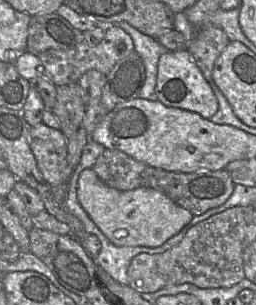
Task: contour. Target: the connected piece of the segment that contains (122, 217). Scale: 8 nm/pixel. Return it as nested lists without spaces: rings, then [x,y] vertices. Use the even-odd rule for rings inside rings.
[[[92,168],[84,169],[78,179],[77,198],[89,217],[117,246],[159,247],[179,233],[192,220],[192,213],[163,192],[150,187],[119,191],[103,183]]]

